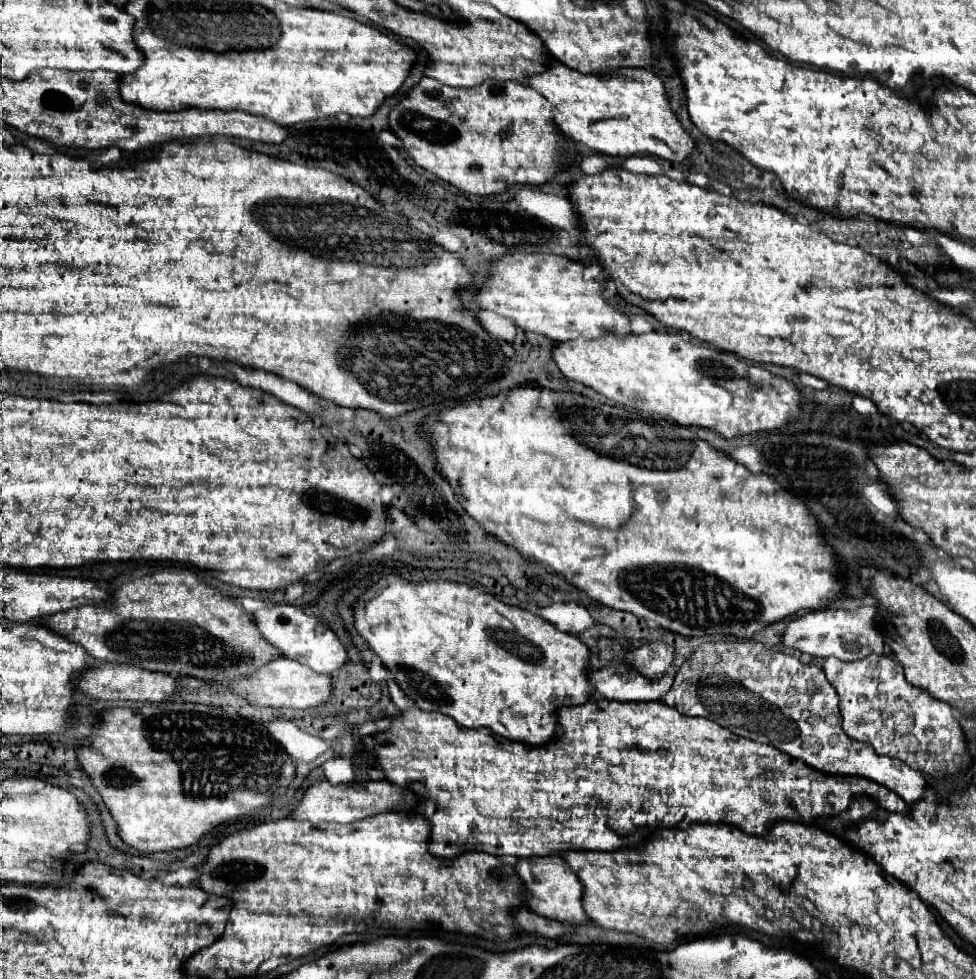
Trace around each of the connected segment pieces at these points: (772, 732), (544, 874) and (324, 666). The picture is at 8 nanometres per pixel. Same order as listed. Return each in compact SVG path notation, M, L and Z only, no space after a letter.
M753 639L703 643L681 665L671 691L677 711L683 715L707 717L735 731L735 735L771 743L787 755L803 759L817 771L875 781L895 791L907 805L925 799L929 785L923 773L911 771L911 767L899 763L899 759L879 757L871 747L847 739L841 729L839 695L835 695L823 669L817 665L803 665L795 657L767 649Z
M547 855L545 859L519 859L515 869L527 883L529 889L527 901L535 913L555 921L565 921L575 925L591 921L583 909L583 885L567 865L563 855Z
M279 605L275 609L255 611L253 617L255 617L255 623L259 625L259 631L263 631L265 639L269 639L269 643L279 647L285 653L285 657L303 663L303 665L311 667L313 671L331 673L333 669L339 669L341 665L345 665L349 661L347 649L341 643L339 635L323 619L307 615L299 607Z

